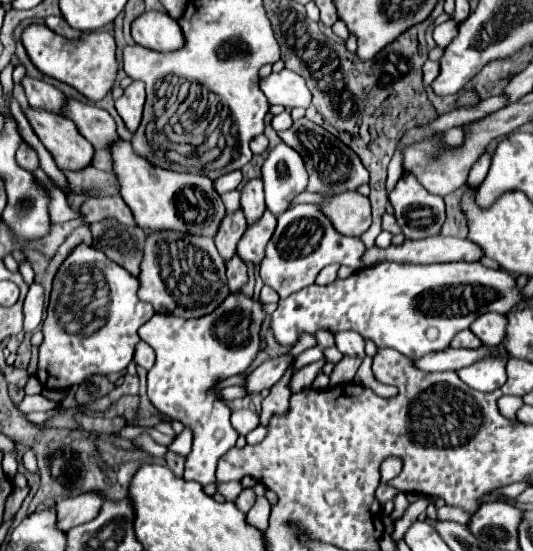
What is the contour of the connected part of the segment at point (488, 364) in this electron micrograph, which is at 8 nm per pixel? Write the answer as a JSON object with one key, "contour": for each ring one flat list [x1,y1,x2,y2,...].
{"contour":[[509,354,487,356,485,360,479,360,477,364,471,364,471,366,465,366,465,368,457,370,457,374,473,390,493,392,493,390,501,388,507,380,507,374,505,374,507,360,509,360]]}

